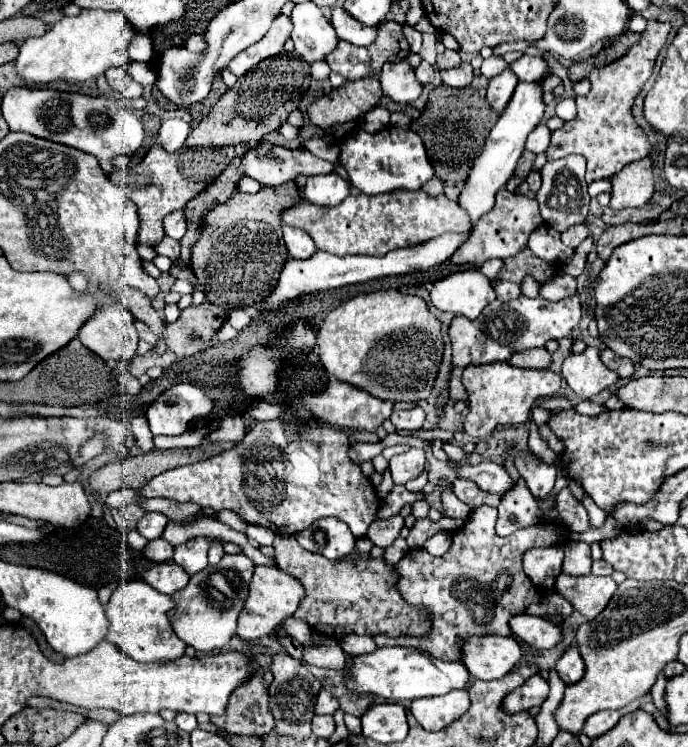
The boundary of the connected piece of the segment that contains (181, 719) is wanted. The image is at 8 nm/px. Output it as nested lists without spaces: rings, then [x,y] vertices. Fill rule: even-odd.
[[[176,713],[176,725],[182,729],[182,731],[194,731],[194,729],[198,729],[198,721],[196,721],[196,717],[194,715],[190,715],[190,713]]]

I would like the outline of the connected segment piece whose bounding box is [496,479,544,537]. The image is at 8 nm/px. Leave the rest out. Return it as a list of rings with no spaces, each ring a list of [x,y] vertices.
[[[522,479],[516,481],[516,487],[506,493],[498,505],[498,523],[496,533],[498,535],[512,535],[518,529],[530,527],[536,521],[542,521],[542,511],[538,509],[536,499],[528,491],[526,483]]]

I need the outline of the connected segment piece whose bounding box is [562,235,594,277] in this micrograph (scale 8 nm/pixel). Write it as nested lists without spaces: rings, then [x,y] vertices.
[[[588,235],[586,241],[576,249],[576,255],[564,263],[564,267],[562,267],[564,273],[568,273],[568,275],[572,275],[572,277],[578,277],[578,275],[582,273],[582,269],[586,267],[586,255],[590,253],[592,245],[594,245],[592,235]]]

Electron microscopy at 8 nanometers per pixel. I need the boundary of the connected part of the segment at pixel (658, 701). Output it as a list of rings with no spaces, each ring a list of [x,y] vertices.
[[[663,672],[660,673],[656,683],[652,687],[650,693],[652,695],[653,703],[656,708],[663,714],[664,718],[668,721],[668,711],[664,700],[664,689],[666,685],[666,679]]]

